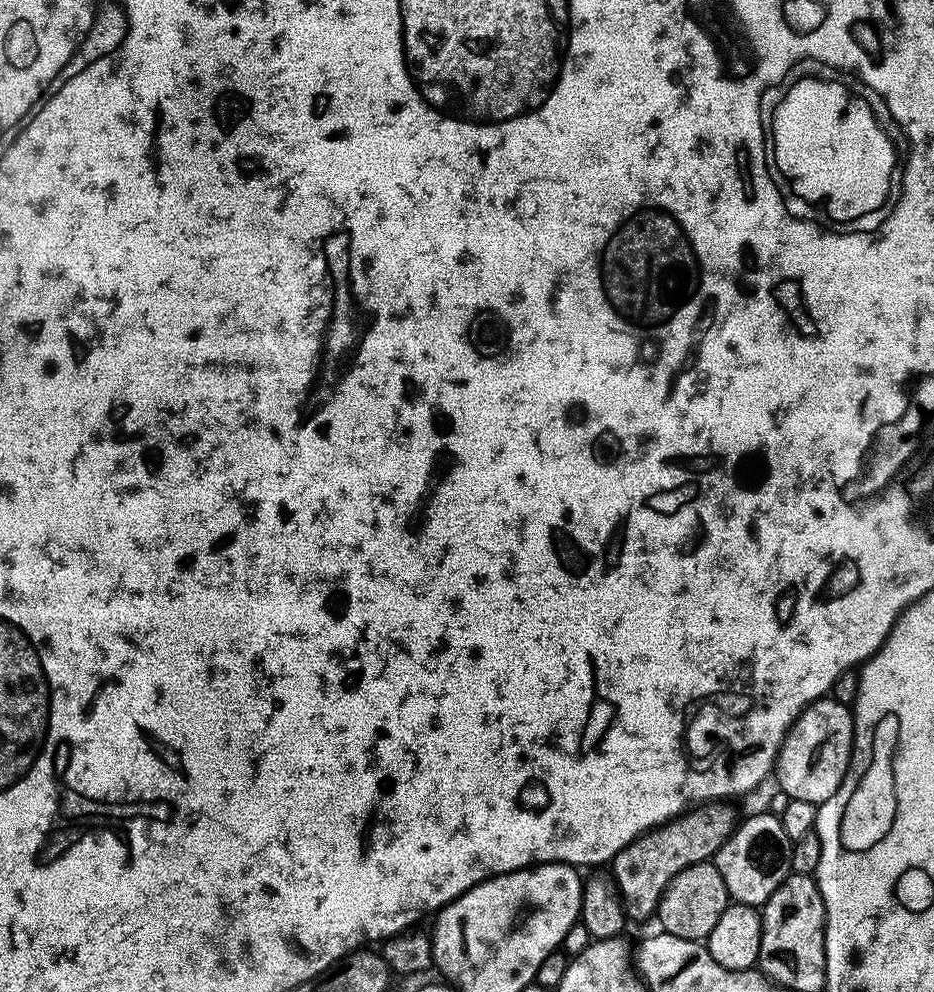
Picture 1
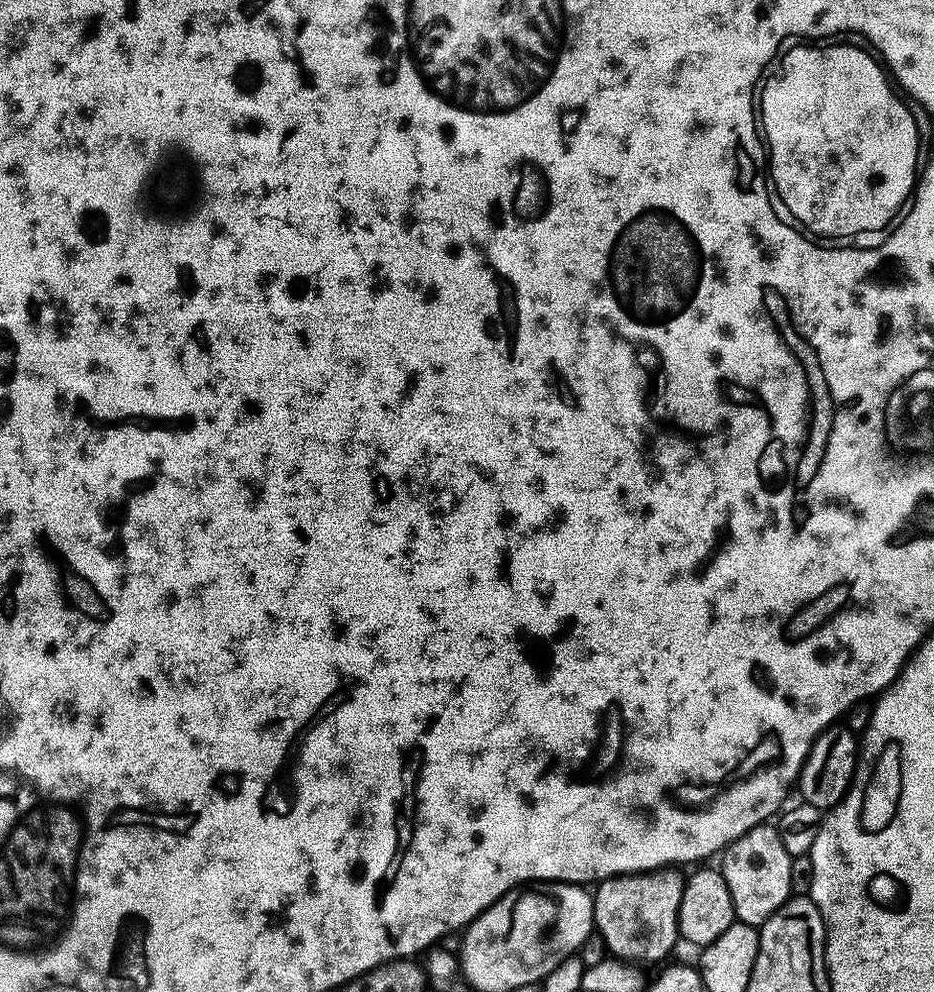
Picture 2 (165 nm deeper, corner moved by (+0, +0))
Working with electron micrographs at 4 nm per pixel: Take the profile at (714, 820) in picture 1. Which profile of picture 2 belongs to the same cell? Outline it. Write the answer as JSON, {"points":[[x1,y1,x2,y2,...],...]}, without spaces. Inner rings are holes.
{"points":[[672,866,653,868,649,872,630,872,612,876,595,885,592,896,592,918,595,931,604,939,607,951,613,957,629,962,660,960,675,944,678,944,678,906,682,902,685,873]]}

